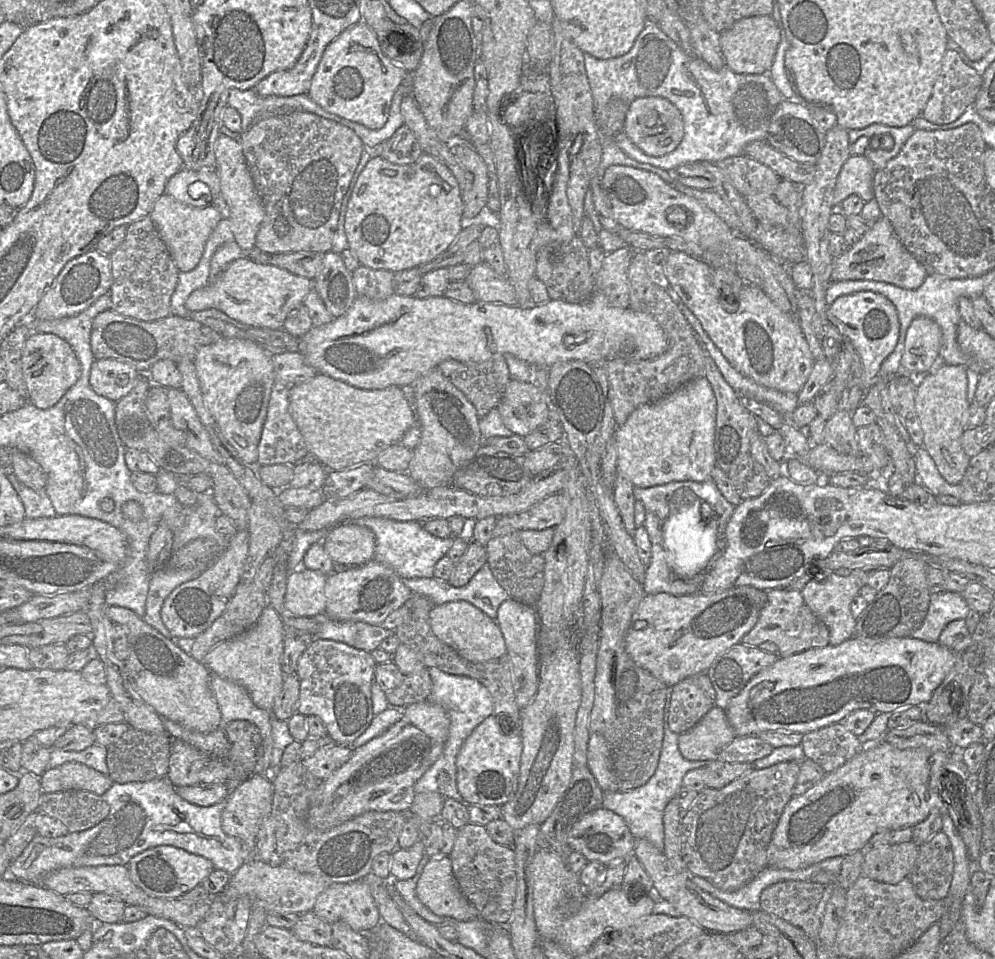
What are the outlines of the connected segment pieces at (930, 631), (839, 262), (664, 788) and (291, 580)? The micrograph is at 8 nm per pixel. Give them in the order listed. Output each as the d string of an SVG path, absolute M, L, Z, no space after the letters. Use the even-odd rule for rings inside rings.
M943 591L930 595L927 615L922 625L910 638L935 643L941 632L952 621L966 619L970 608L960 593Z
M882 215L872 227L840 257L834 259L831 281L872 280L890 283L903 289L918 288L927 273L918 260L902 245L890 222Z
M667 687L663 708L663 741L658 765L653 776L642 786L626 792L604 792L602 807L621 816L626 822L635 839L646 839L656 848L664 852L663 815L667 804L674 799L682 786L685 774L692 770L705 767L710 761L690 761L685 759L678 749L678 736L668 726L668 710L671 697L671 687Z
M299 567L287 578L284 606L288 613L314 617L325 613L327 575Z

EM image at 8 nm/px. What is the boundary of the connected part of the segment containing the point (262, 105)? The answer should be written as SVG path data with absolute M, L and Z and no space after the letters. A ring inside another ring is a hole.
M254 88L247 90L231 89L227 105L236 109L241 116L242 131L247 130L263 116L286 114L292 110L303 110L334 120L335 114L322 109L308 95L262 96Z

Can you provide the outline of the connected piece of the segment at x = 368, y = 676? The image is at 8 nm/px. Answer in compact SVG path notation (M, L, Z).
M314 638L296 668L300 682L298 713L319 717L334 744L350 746L368 728L374 716L371 686L376 665L370 652L342 642Z

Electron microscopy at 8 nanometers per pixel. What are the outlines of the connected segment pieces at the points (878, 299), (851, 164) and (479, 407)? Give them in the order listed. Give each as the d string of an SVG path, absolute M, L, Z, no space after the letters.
M859 291L839 296L829 306L836 318L836 326L849 339L861 359L861 376L850 378L838 402L838 409L852 413L862 403L866 390L879 378L879 369L884 359L895 348L899 337L899 320L894 305L883 295L873 291Z
M865 155L850 156L844 163L837 177L831 197L831 206L835 208L835 210L839 210L841 202L853 194L858 195L865 203L874 199L873 178L875 172L874 166Z
M502 354L484 362L442 361L436 368L473 404L479 418L484 417L500 402L510 374Z

